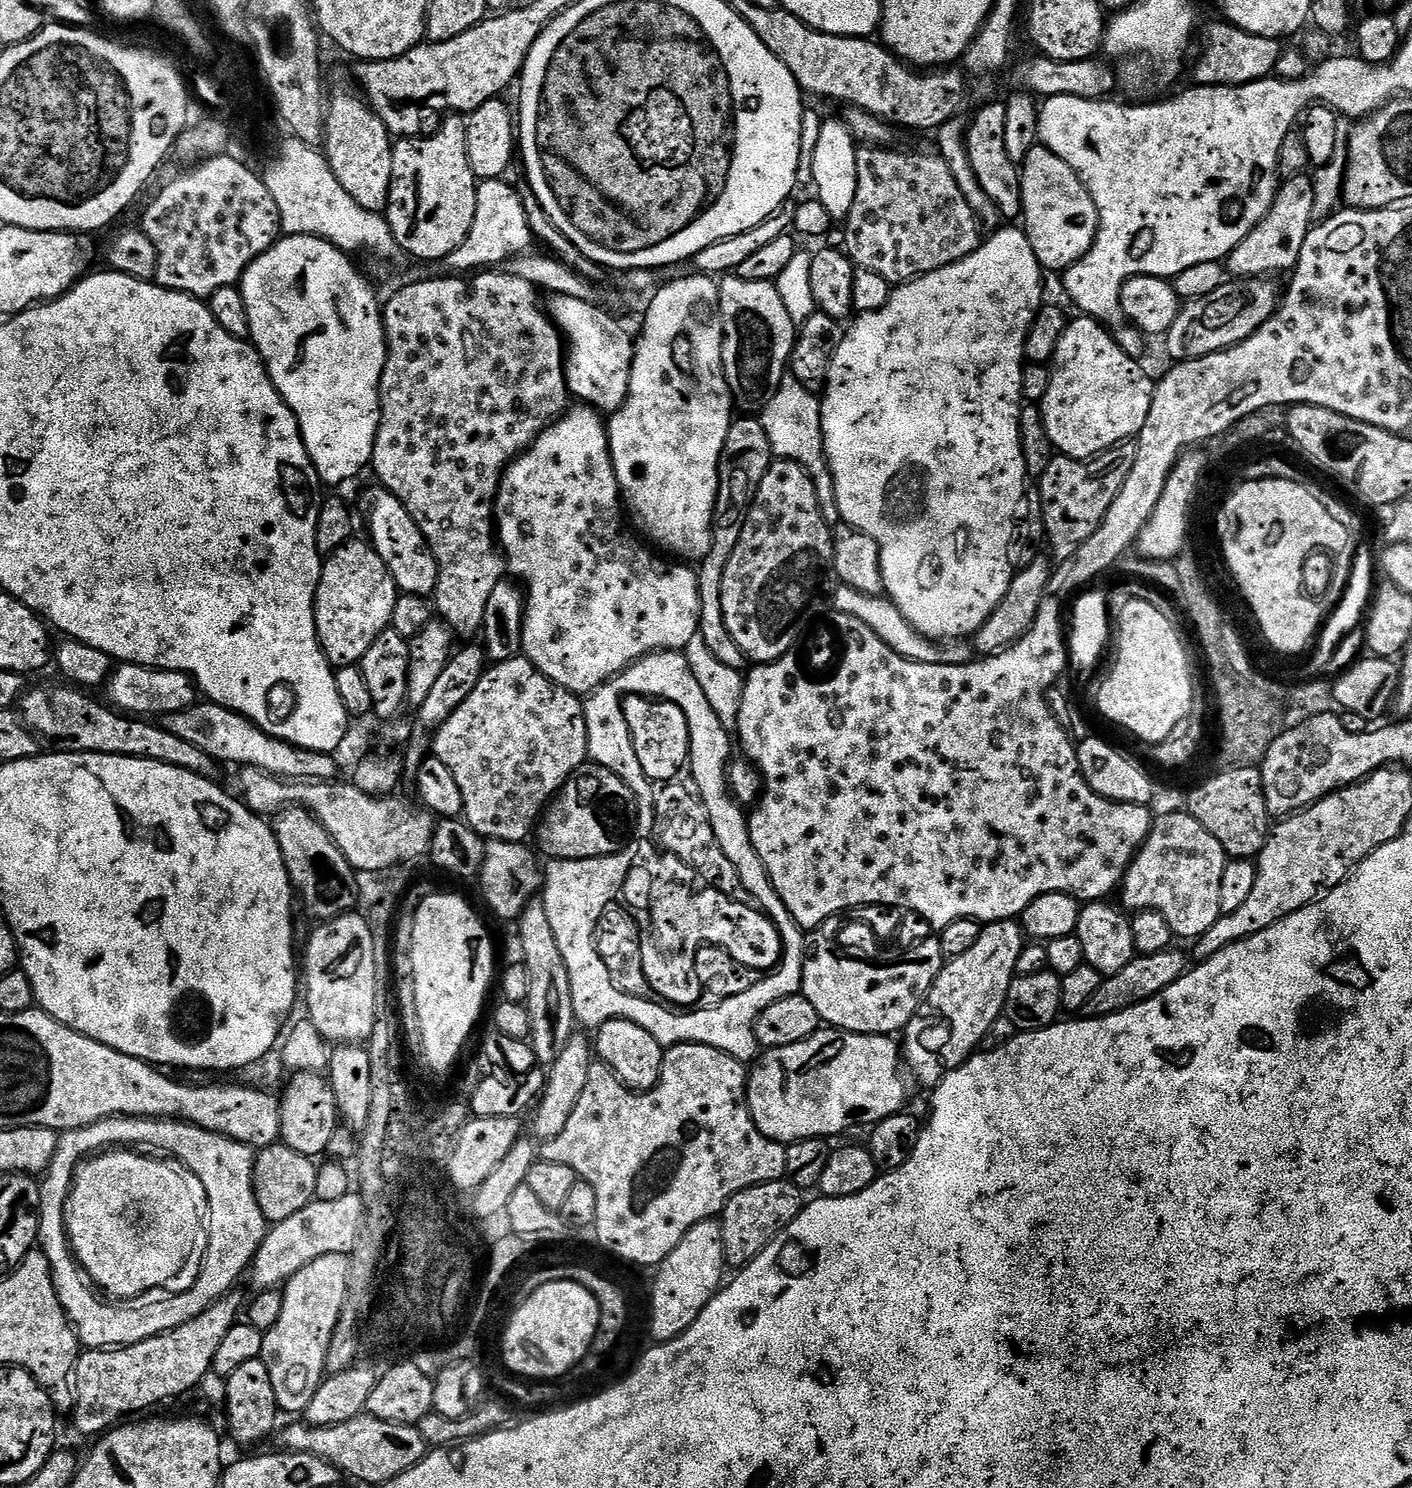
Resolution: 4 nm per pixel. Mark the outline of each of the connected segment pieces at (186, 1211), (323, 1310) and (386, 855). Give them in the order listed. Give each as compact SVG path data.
M105 1150L85 1160L76 1168L76 1177L72 1180L72 1189L66 1198L66 1206L64 1207L64 1221L68 1227L68 1242L72 1245L72 1251L76 1259L79 1260L80 1267L84 1269L87 1279L105 1297L116 1302L132 1302L140 1298L135 1298L135 1296L140 1296L143 1292L152 1292L155 1288L164 1287L183 1270L188 1258L196 1257L197 1259L199 1257L202 1248L202 1244L201 1246L199 1244L200 1230L204 1228L202 1212L200 1216L199 1210L196 1209L196 1200L192 1197L191 1190L188 1189L189 1177L175 1163L169 1162L167 1159L156 1158L160 1160L151 1160L150 1157L144 1155L148 1154L141 1154L136 1150Z
M327 1256L314 1258L310 1266L302 1266L298 1274L294 1274L283 1285L282 1315L269 1332L264 1333L260 1361L270 1374L270 1386L274 1386L276 1407L281 1413L296 1412L303 1414L306 1406L310 1406L312 1393L318 1390L320 1381L325 1377L327 1351L330 1350L334 1338L335 1327L338 1326L342 1302L346 1299L346 1278L348 1272L348 1256Z
M241 767L236 776L236 788L239 799L243 800L248 809L257 814L275 814L281 808L287 808L290 804L298 804L301 808L314 814L318 822L330 834L330 838L342 850L346 862L357 873L384 872L403 860L416 860L419 856L429 855L428 847L432 841L432 829L434 827L433 813L417 806L415 803L407 804L397 798L385 798L383 796L371 796L362 790L358 790L351 782L336 784L337 782L289 782L279 776L272 776L269 772L263 772L257 768Z

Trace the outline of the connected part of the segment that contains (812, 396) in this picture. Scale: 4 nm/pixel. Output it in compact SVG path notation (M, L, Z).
M785 378L780 389L770 398L770 402L759 413L758 419L766 430L766 438L770 438L773 457L796 462L806 470L814 482L814 490L818 494L818 506L824 511L824 519L832 522L838 516L838 502L832 485L832 475L828 469L828 459L824 453L824 435L822 434L821 397L817 393L806 390L802 382Z

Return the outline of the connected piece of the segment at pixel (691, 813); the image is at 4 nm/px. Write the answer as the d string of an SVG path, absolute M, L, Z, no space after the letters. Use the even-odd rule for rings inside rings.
M671 782L663 785L655 798L655 826L653 839L665 852L675 854L690 869L695 871L697 877L710 886L715 886L719 891L735 899L739 903L753 907L755 900L741 884L737 876L737 870L722 853L722 848L713 835L708 824L708 812L704 808L699 797L690 792L680 782ZM683 824L702 824L694 828L688 828Z

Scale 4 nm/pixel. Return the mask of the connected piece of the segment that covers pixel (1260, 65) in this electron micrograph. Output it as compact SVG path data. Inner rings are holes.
M1227 22L1219 23L1210 25L1204 32L1204 45L1200 48L1200 61L1196 64L1195 83L1200 86L1233 88L1255 80L1269 79L1278 66L1281 41L1250 34Z

